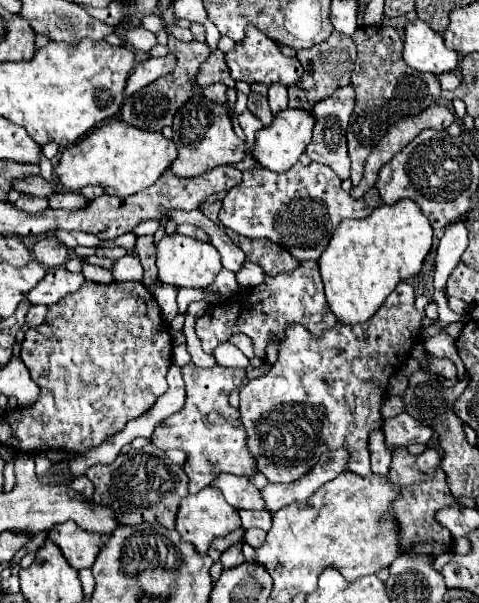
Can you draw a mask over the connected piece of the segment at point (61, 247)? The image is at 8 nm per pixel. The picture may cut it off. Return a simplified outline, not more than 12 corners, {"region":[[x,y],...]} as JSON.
{"region":[[41,236],[33,254],[45,268],[67,262],[65,244],[55,236]]}

